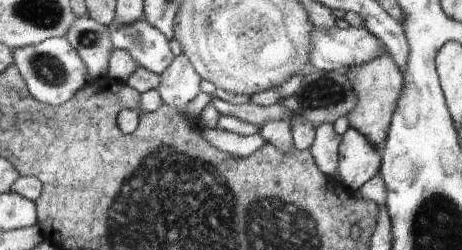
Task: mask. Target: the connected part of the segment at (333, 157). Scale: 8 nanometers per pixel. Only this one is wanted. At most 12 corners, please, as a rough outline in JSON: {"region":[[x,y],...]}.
{"region":[[332,123],[315,130],[310,153],[327,176],[337,175],[342,136]]}

